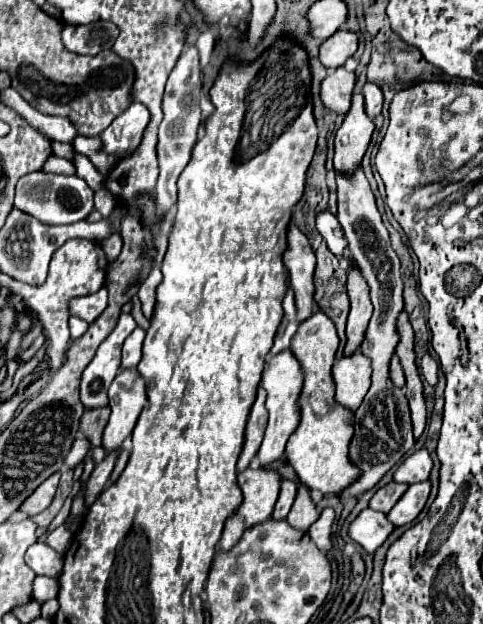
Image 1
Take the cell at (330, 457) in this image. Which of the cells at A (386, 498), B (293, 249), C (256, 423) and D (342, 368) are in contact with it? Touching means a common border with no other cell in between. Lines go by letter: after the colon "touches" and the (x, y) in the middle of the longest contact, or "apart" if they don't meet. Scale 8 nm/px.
A: apart
B: touches (309, 315)
C: apart
D: touches (333, 391)

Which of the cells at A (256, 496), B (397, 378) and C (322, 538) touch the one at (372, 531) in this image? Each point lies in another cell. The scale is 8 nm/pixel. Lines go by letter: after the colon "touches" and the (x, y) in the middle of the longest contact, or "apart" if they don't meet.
A: apart
B: apart
C: apart

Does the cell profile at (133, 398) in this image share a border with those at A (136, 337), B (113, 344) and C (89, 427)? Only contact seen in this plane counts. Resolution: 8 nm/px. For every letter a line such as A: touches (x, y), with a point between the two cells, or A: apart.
A: touches (128, 369)
B: touches (109, 387)
C: touches (105, 425)

